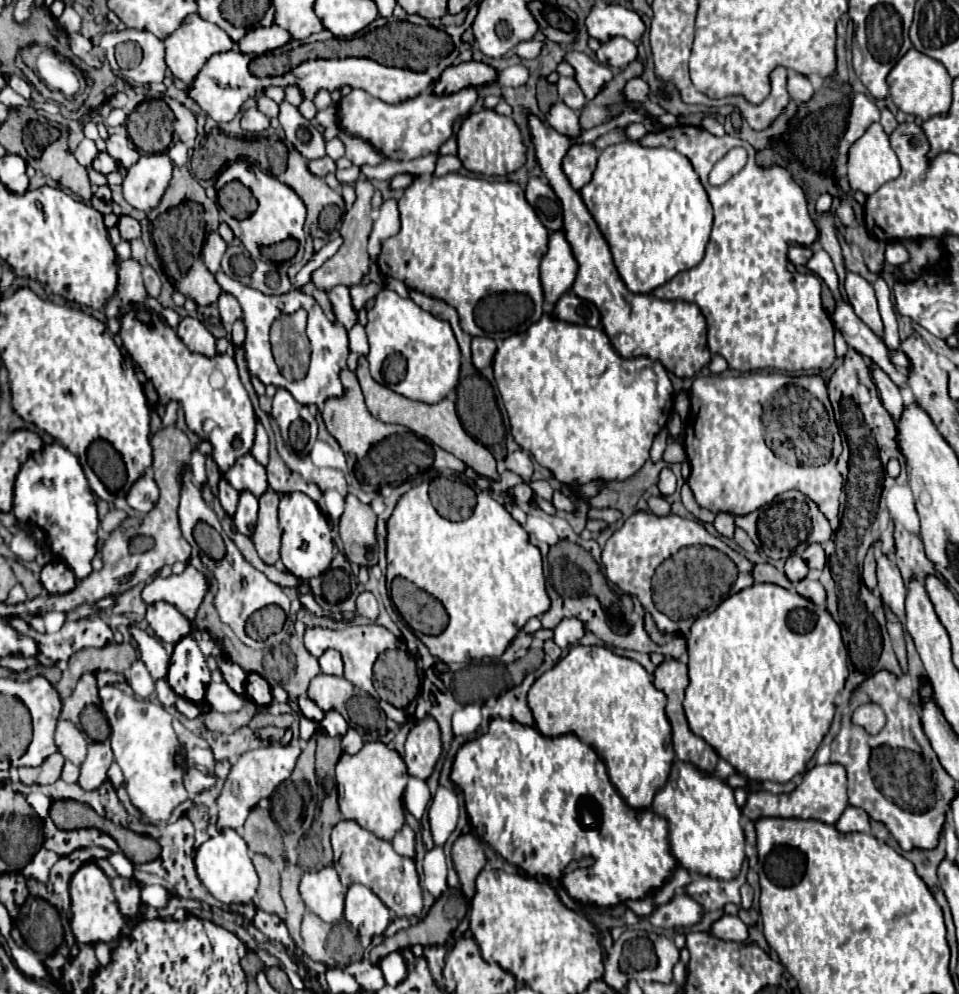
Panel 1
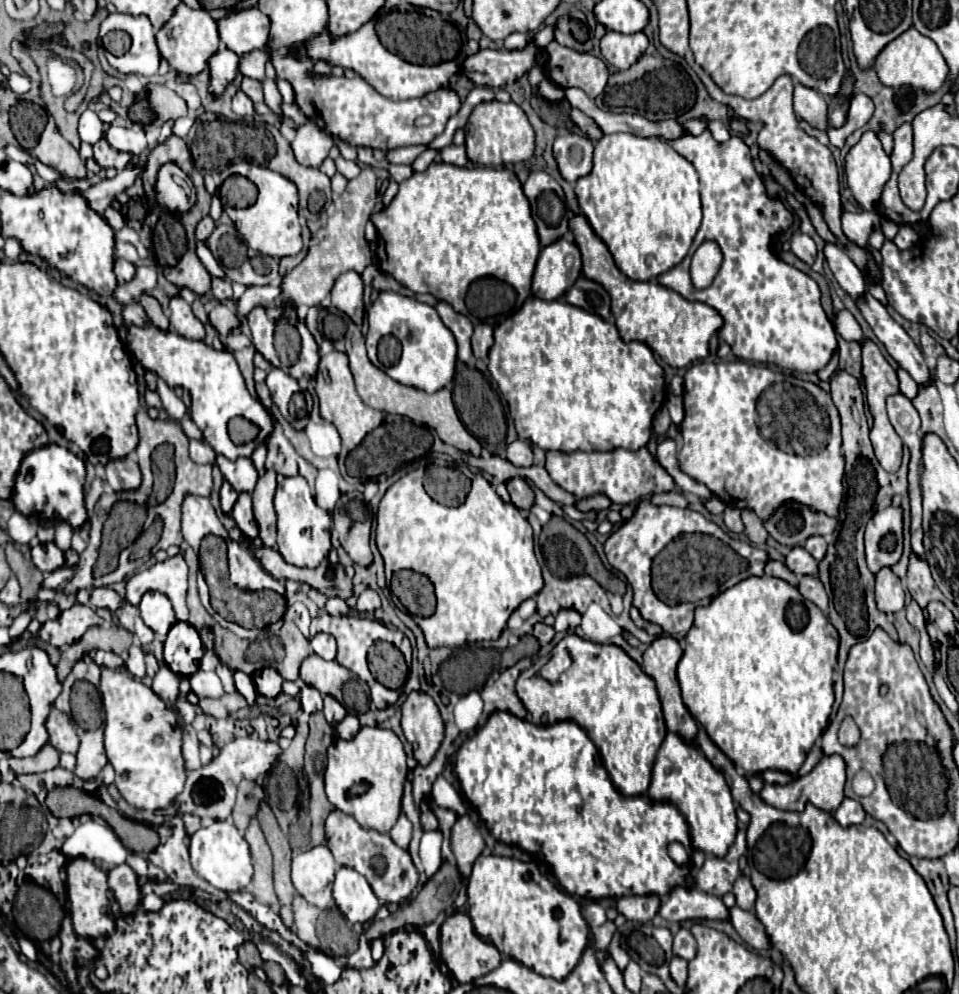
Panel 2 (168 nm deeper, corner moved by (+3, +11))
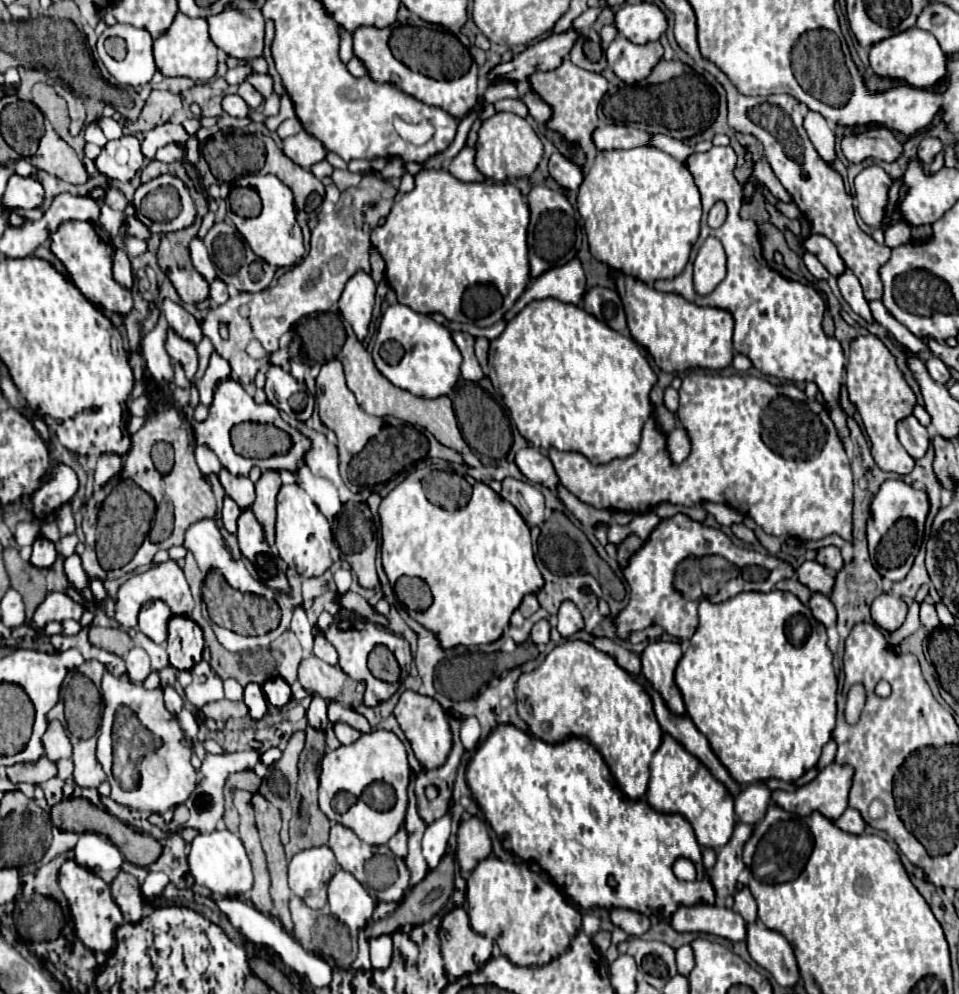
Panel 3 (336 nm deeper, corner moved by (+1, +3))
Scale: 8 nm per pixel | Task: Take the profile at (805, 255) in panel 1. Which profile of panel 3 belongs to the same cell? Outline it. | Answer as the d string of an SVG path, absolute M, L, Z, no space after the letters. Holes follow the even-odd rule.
M805 252L805 256L803 256L803 262L805 262L805 266L807 266L807 270L817 278L817 280L829 280L829 272L825 270L825 266L813 256L813 254L809 254L809 252Z

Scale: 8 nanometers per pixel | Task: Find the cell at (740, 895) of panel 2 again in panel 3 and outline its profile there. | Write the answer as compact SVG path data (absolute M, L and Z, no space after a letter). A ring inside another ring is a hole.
M741 888L735 894L735 906L733 906L733 910L739 912L747 922L755 922L757 920L757 902L751 896L749 888Z

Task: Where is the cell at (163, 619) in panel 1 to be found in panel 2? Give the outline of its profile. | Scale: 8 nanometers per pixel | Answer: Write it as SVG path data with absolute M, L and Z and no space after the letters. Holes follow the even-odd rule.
M145 592L139 602L143 622L159 636L165 636L169 628L177 622L169 598L161 592Z

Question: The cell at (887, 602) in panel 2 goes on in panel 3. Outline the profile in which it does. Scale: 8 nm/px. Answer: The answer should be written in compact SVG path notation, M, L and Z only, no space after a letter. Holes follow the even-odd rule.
M881 594L871 606L871 616L879 628L895 632L905 622L907 604L893 594Z

